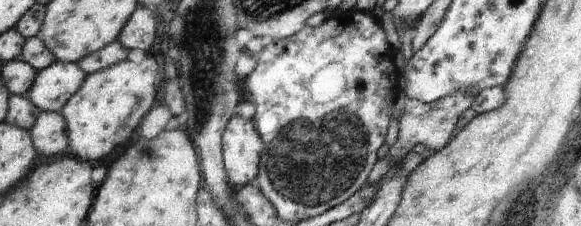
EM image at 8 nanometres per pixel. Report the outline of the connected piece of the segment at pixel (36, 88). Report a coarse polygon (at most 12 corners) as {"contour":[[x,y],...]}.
{"contour":[[57,61],[38,71],[25,95],[42,111],[62,112],[88,74]]}

